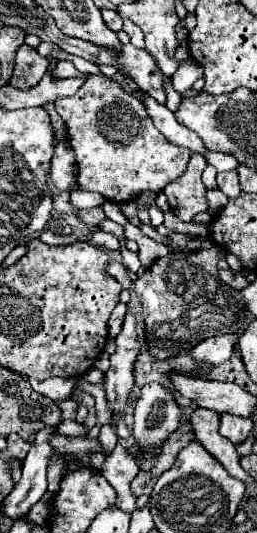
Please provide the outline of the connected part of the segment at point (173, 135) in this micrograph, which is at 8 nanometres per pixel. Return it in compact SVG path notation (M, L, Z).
M147 97L143 101L143 105L147 107L147 113L149 117L153 119L155 127L175 145L183 145L191 151L197 151L197 153L203 153L205 151L205 145L201 145L201 139L191 131L191 129L185 129L177 119L175 115L165 107L165 105L159 105L153 97Z

